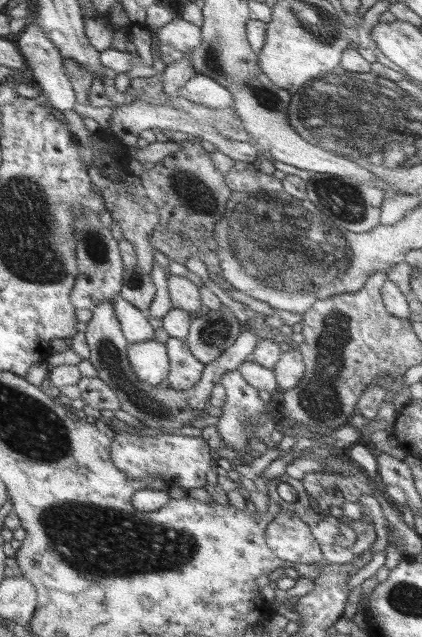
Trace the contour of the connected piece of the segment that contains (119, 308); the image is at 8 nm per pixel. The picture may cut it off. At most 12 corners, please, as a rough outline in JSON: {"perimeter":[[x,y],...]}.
{"perimeter":[[114,296],[114,316],[128,344],[154,338],[146,312]]}

